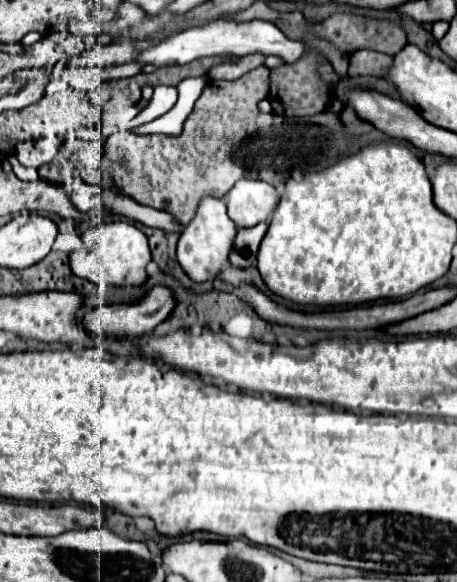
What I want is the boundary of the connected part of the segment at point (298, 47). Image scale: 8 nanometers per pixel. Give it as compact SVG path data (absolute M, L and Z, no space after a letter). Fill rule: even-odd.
M213 20L203 26L193 26L191 30L177 32L159 44L153 44L139 52L135 58L137 64L153 64L153 66L169 66L169 64L187 64L203 56L221 56L221 54L235 54L235 56L247 56L247 54L263 54L263 56L279 56L285 64L297 62L305 52L305 44L299 40L289 40L273 22L267 20L249 20L249 22L233 22L233 20Z

